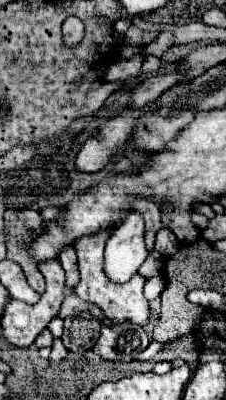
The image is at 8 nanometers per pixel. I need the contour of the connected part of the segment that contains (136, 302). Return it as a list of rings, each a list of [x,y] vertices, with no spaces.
[[[100,232],[94,236],[86,236],[84,240],[80,240],[76,244],[76,254],[78,254],[78,266],[80,266],[80,284],[74,288],[76,294],[94,304],[96,308],[100,308],[104,312],[104,316],[108,320],[112,320],[112,324],[124,324],[124,322],[132,322],[132,324],[140,324],[146,326],[150,320],[150,308],[148,308],[148,300],[144,298],[144,278],[140,274],[132,276],[132,280],[128,280],[126,284],[112,284],[102,270],[104,264],[104,242],[108,240],[110,232]]]

